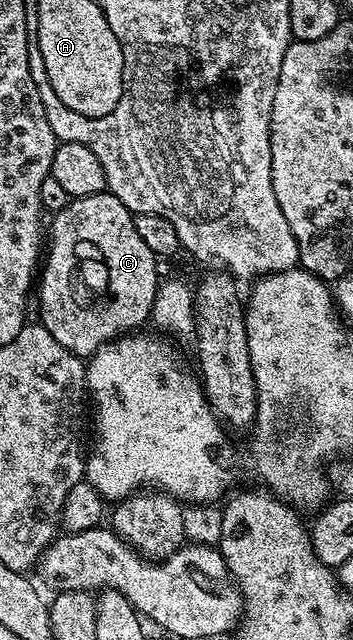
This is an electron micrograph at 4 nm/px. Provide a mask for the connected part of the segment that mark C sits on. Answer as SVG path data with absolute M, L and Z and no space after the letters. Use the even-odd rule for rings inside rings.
M104 190L92 196L72 199L65 210L54 213L51 224L51 249L46 249L45 263L41 268L43 281L38 281L39 316L42 326L65 346L74 356L89 358L107 341L124 334L134 333L143 323L151 320L151 311L155 305L155 295L159 293L161 275L155 269L157 258L149 246L145 246L137 234L135 217L116 196ZM75 275L95 296L103 300L75 300Z

